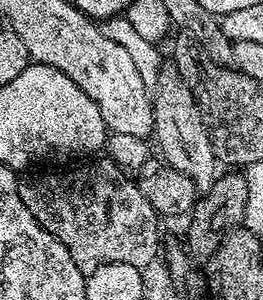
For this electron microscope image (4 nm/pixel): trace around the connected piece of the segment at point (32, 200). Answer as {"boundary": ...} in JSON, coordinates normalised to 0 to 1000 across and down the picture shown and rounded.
{"boundary":[[[399,523],[373,557],[323,557],[281,577],[278,650],[251,663],[243,617],[202,583],[84,580],[65,603],[65,640],[156,760],[255,817],[270,870],[308,903],[346,910],[433,877],[540,897],[605,850],[605,720],[532,620],[490,597],[502,593]]]}

